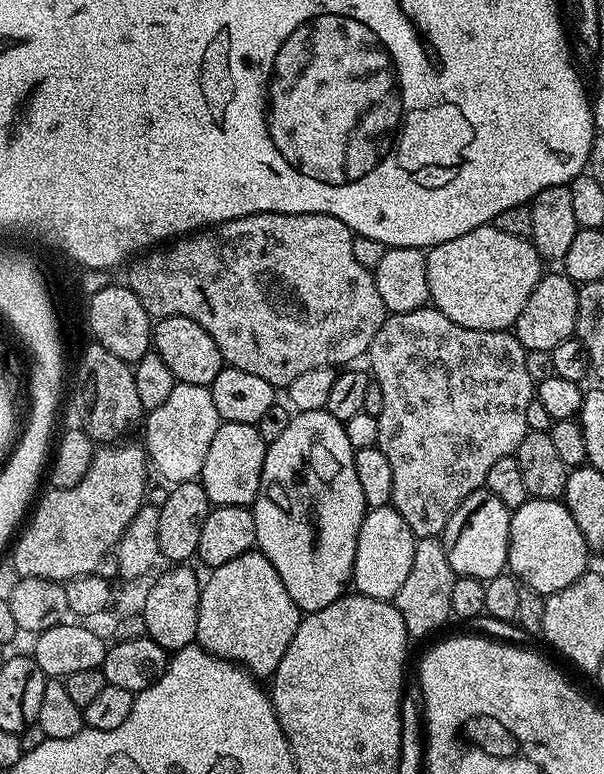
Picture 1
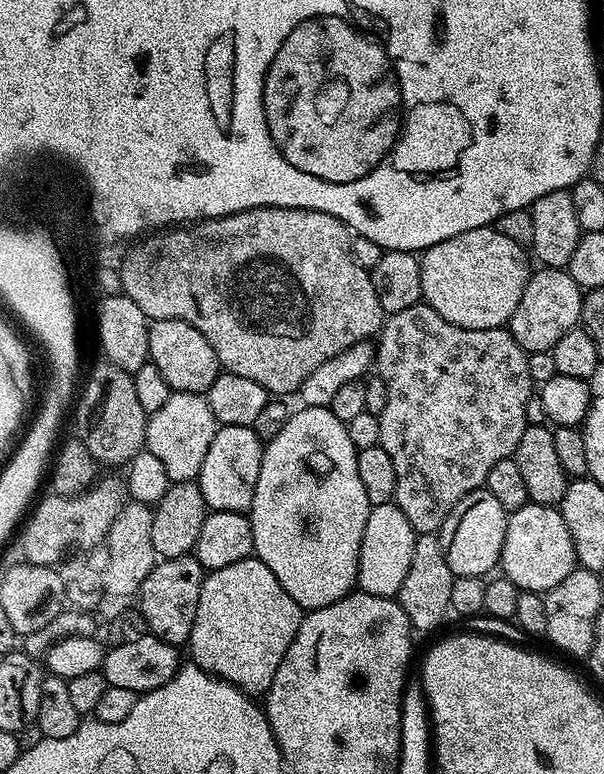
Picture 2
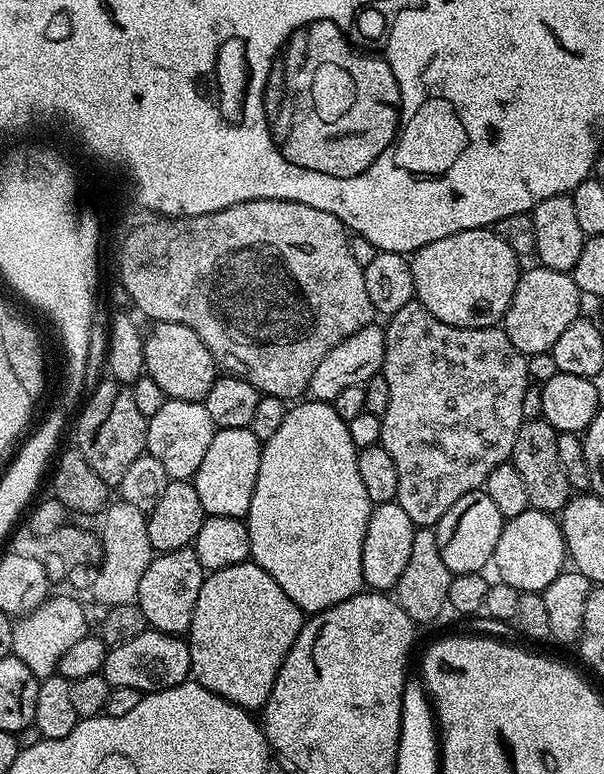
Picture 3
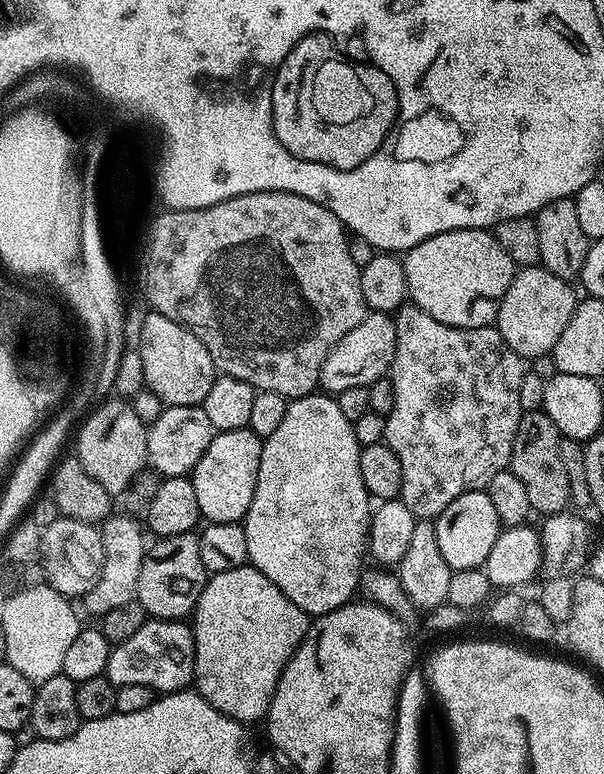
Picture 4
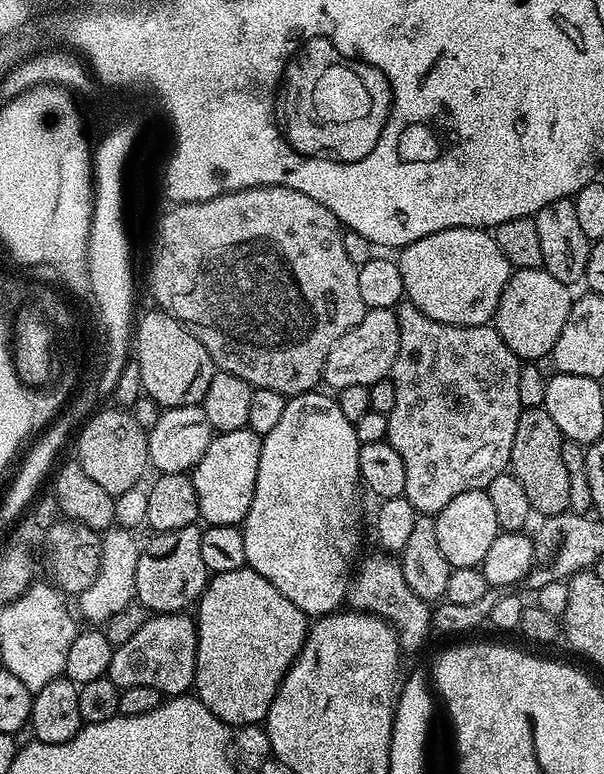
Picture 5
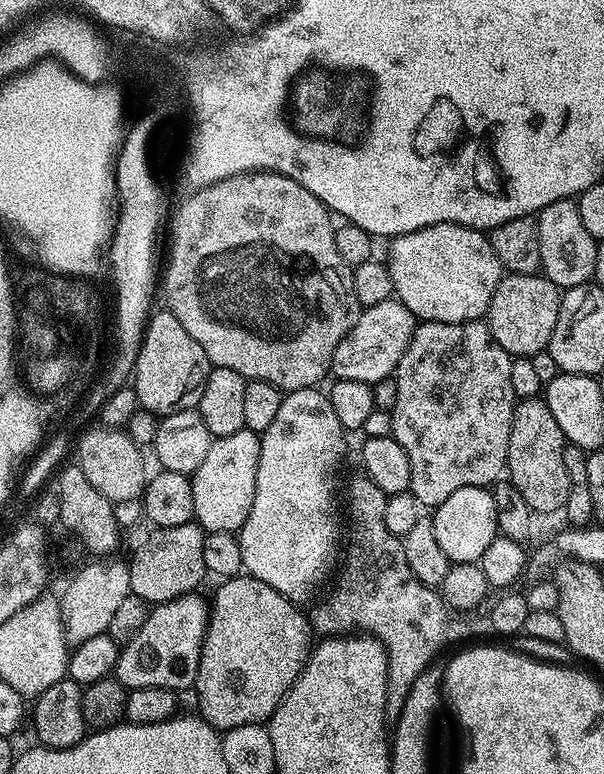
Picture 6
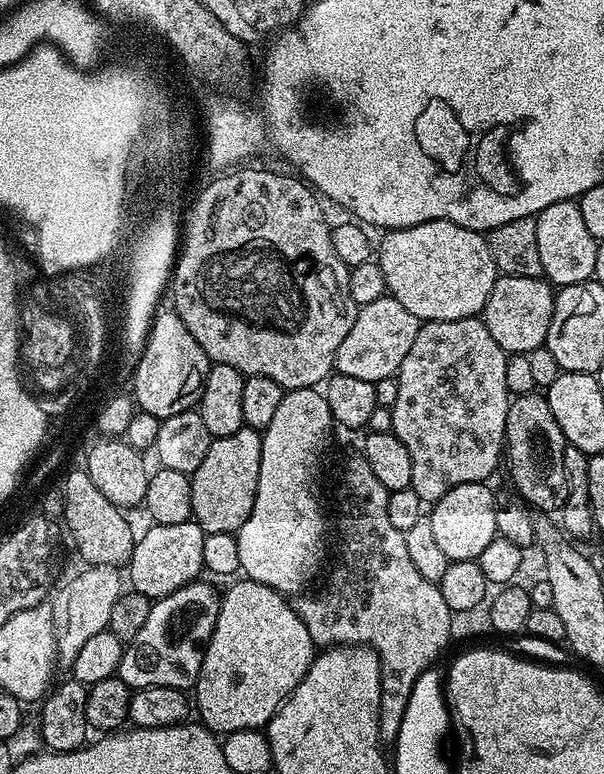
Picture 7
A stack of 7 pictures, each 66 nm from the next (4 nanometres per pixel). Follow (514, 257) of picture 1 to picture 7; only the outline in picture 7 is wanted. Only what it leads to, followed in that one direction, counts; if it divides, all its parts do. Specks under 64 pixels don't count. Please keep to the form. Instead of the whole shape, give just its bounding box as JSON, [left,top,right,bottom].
[378,220,498,322]

